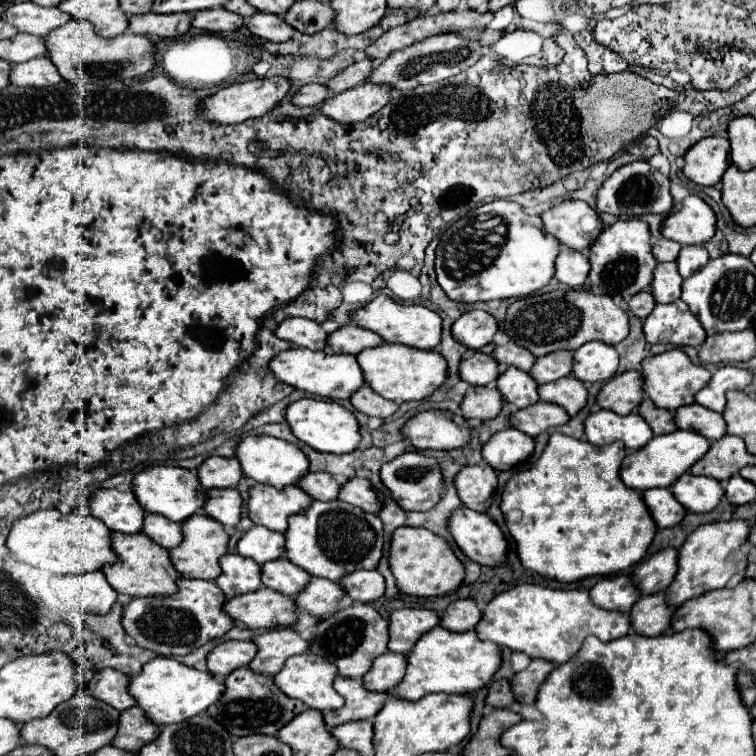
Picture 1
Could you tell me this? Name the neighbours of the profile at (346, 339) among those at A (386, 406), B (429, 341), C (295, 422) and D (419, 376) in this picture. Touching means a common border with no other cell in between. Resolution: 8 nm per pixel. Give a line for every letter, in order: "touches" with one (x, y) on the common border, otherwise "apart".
A: apart
B: touches (369, 329)
C: apart
D: touches (369, 347)

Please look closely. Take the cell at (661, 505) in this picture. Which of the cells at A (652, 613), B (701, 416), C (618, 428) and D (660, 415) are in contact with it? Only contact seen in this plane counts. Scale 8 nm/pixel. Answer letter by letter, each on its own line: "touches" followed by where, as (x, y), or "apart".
A: apart
B: apart
C: apart
D: apart

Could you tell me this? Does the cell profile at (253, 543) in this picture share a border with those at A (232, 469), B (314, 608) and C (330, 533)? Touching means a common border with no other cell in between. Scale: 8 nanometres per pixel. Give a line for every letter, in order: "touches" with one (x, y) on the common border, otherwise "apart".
A: apart
B: apart
C: touches (284, 544)

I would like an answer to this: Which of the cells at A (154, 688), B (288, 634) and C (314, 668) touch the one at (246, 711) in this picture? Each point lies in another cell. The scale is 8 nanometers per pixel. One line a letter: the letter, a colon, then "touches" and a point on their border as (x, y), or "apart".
A: touches (218, 697)
B: touches (258, 673)
C: touches (287, 695)

